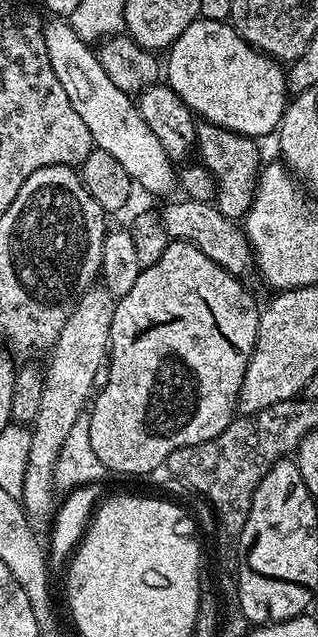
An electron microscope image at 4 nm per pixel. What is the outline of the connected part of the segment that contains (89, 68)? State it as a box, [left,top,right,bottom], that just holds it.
[44,19,178,193]

